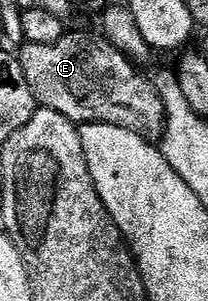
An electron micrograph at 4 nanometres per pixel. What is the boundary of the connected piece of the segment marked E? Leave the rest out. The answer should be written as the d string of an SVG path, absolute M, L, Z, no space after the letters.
M66 32L60 40L56 40L56 44L26 42L23 47L23 50L17 51L17 56L24 68L24 77L32 88L32 96L41 109L60 112L60 116L72 120L75 124L112 124L116 128L128 128L128 132L136 132L147 140L161 139L166 129L166 109L160 100L158 89L154 87L153 81L149 77L145 78L138 71L141 69L126 55L121 54L111 42L101 36L93 38L90 34Z

